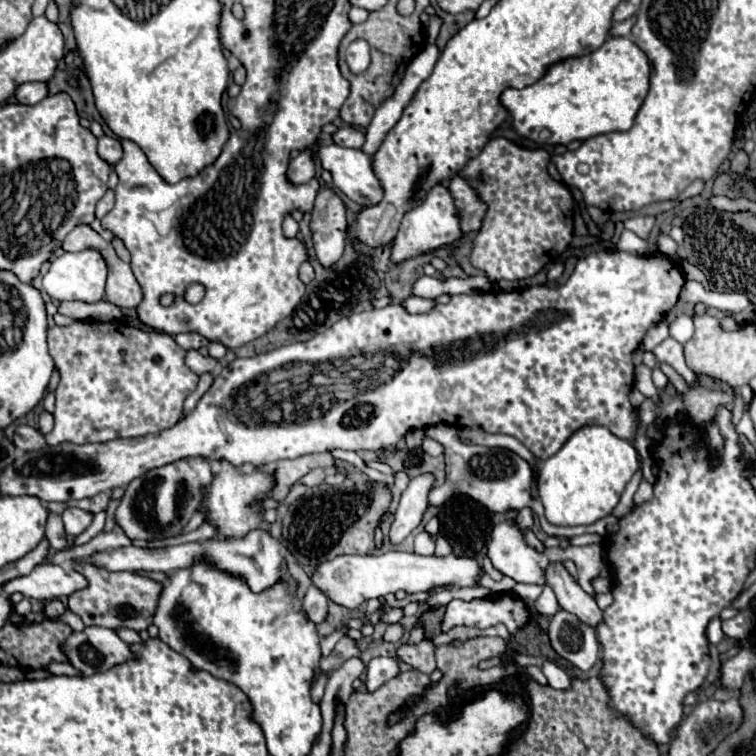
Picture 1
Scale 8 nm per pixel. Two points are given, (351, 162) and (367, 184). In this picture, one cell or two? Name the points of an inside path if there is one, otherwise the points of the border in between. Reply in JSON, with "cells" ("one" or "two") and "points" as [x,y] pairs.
{"cells":"one","points":[[365,176]]}

